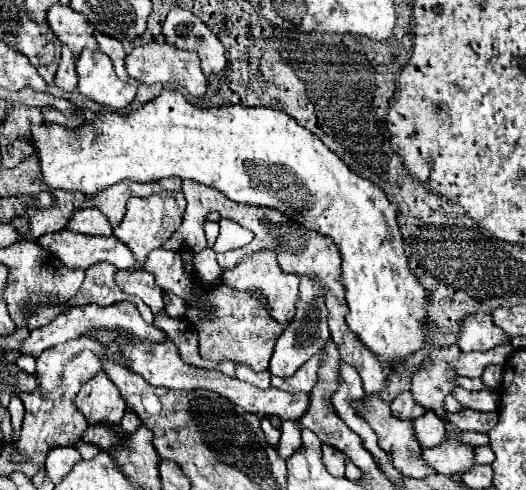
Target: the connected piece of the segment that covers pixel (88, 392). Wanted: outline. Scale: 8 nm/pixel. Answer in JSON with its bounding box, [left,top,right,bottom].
[74,373,126,425]

